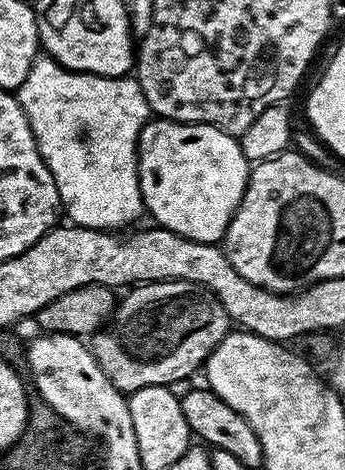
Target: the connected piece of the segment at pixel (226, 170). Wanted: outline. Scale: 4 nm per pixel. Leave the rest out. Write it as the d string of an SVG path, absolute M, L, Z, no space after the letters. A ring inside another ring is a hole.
M158 119L156 125L158 128L147 125L138 140L138 180L145 210L157 226L168 231L175 231L192 241L221 244L246 192L251 160L242 151L241 142L229 131L207 123L172 123L168 119Z

